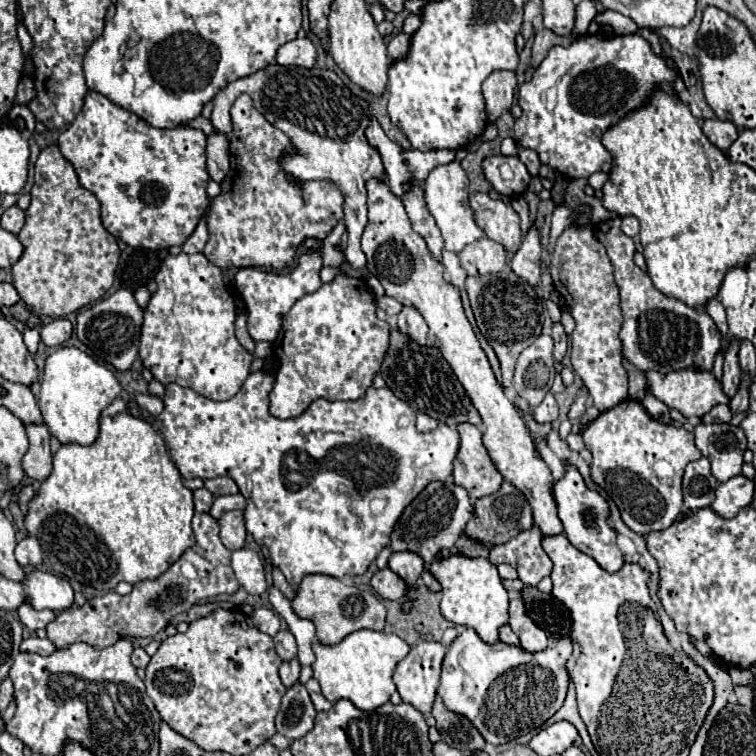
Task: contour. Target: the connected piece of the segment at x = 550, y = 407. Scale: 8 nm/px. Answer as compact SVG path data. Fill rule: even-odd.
M547 394L543 404L537 406L537 410L533 410L533 418L539 422L539 424L545 424L545 422L555 422L557 420L557 402L553 398L553 394Z

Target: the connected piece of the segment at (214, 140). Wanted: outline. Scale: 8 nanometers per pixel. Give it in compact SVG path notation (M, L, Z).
M219 132L207 138L207 172L217 184L229 172L229 140Z

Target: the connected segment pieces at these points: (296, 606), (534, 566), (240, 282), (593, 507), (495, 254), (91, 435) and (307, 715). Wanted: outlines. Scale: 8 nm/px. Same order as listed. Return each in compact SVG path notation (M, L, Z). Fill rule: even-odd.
M309 574L303 578L303 582L297 588L297 596L293 598L293 610L301 618L309 618L317 626L317 638L321 644L337 644L351 632L357 632L361 628L371 630L383 630L385 626L385 606L383 602L357 586L347 586L339 578L323 576L323 574Z
M531 528L521 532L515 540L509 540L507 544L495 546L489 552L491 564L511 564L519 572L519 580L527 586L537 586L545 576L551 574L553 562L545 554L541 546L543 534L539 528Z
M313 248L299 256L297 266L289 274L269 276L267 272L259 272L259 268L243 268L235 274L235 288L241 294L247 308L247 330L255 342L275 342L281 330L283 316L291 310L291 306L299 298L315 292L321 286L321 280L319 280L321 262L323 262L321 250Z
M573 466L565 468L563 480L555 482L555 486L553 486L553 494L555 494L555 502L557 502L557 508L559 508L559 518L563 522L567 540L577 550L591 556L603 570L617 572L623 566L623 554L617 548L615 530L607 524L607 516L609 516L607 502L597 492L593 492L585 486L581 474Z
M487 236L475 240L459 252L461 266L469 276L485 276L499 272L505 266L505 258L505 248Z
M63 346L47 356L45 372L39 392L39 408L43 422L61 444L91 446L99 436L101 412L121 394L121 386L115 374L97 364L85 352L73 346Z
M297 682L283 696L281 710L277 714L277 732L289 740L303 738L313 728L315 714L317 710L313 708L305 686Z

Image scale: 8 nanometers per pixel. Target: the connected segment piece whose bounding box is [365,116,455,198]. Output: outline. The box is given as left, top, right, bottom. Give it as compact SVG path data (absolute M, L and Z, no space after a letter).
M369 116L369 124L365 128L365 138L369 142L371 148L375 148L381 156L381 162L383 162L383 170L385 170L385 182L389 186L389 190L397 196L397 198L403 198L409 188L411 188L411 182L417 182L417 184L423 184L423 180L429 176L431 168L439 166L439 164L447 164L455 158L455 150L429 150L429 152L421 152L421 150L403 150L399 144L395 144L393 140L387 138L387 134L383 132L383 128L379 126L379 122Z

